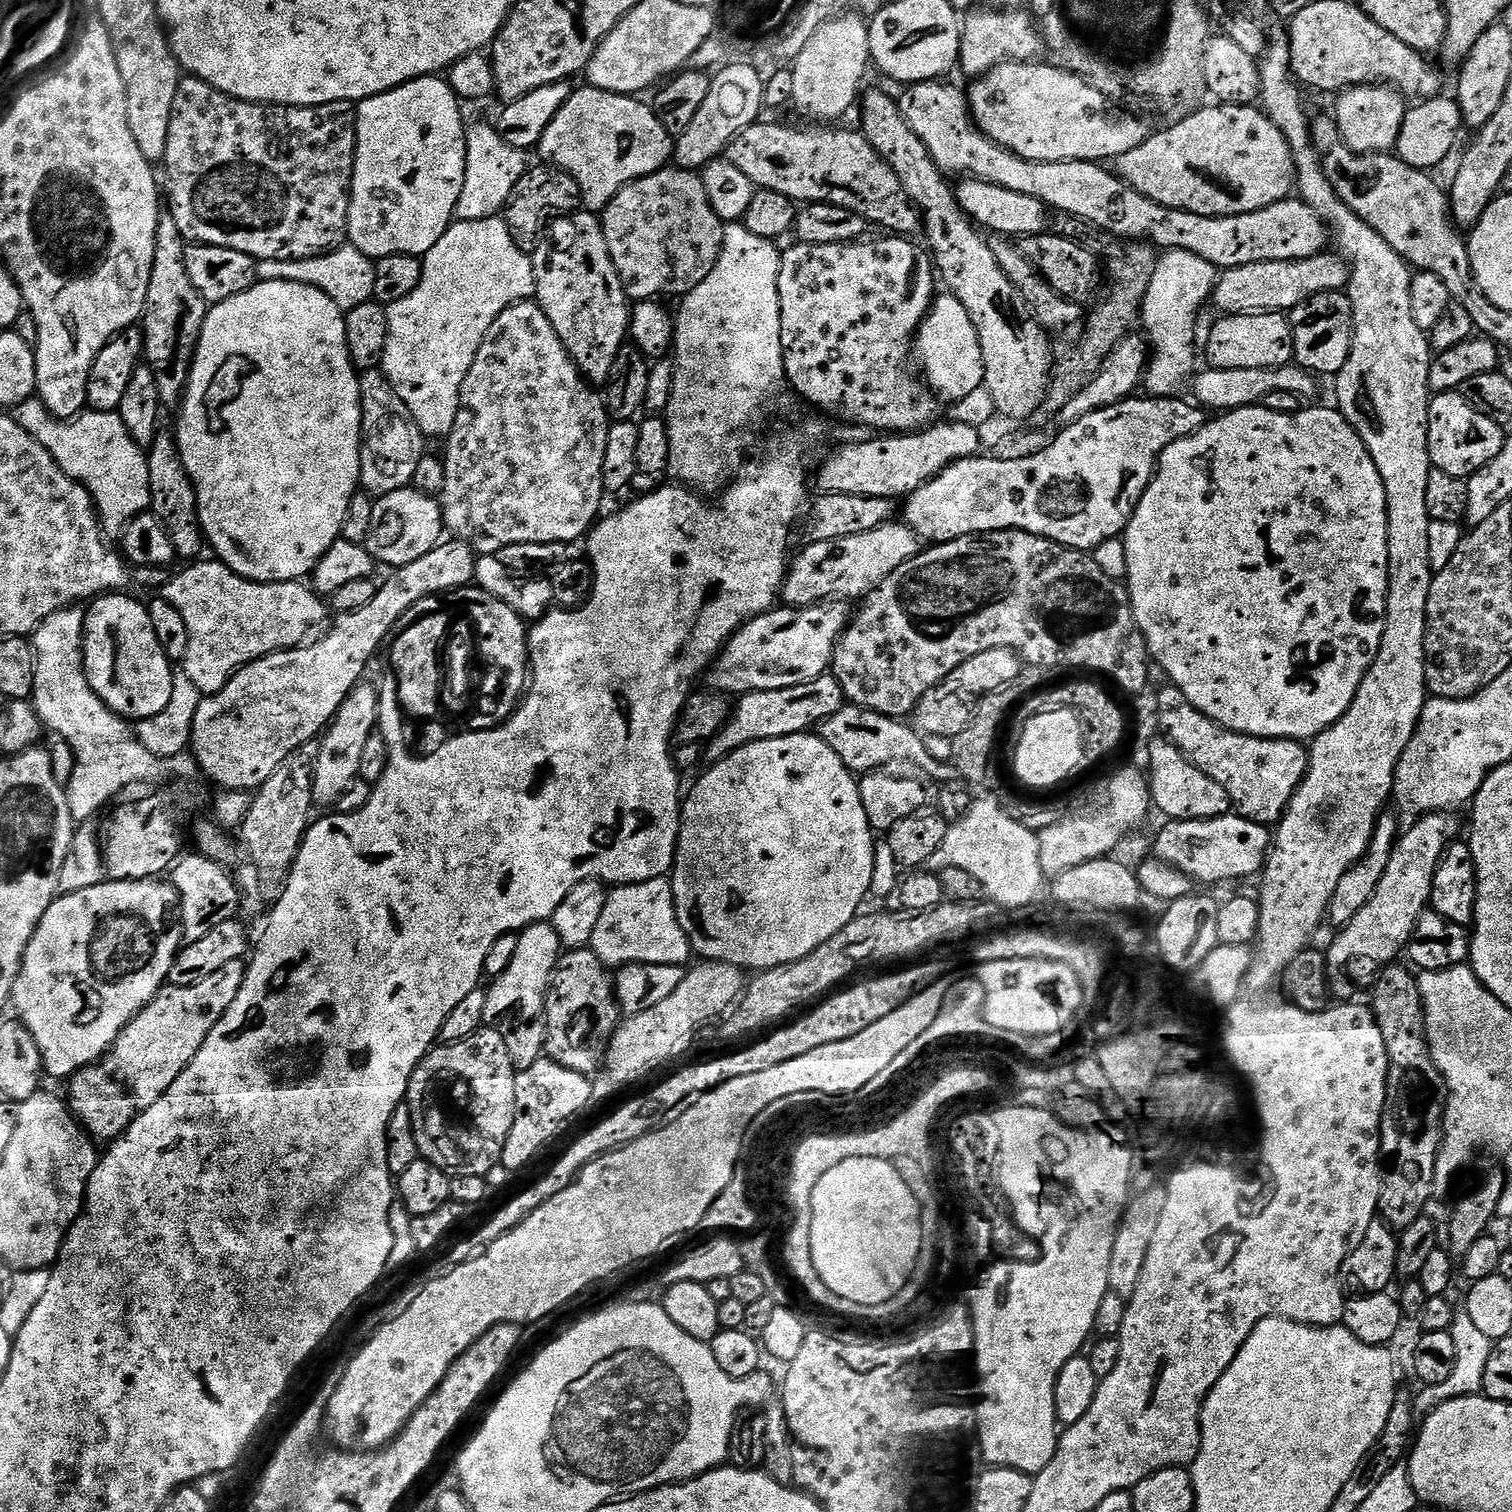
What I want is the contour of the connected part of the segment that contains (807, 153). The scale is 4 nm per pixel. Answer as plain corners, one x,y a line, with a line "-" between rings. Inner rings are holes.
764,124
746,126
728,146
726,159
749,176
757,189
769,188
786,194
797,202
815,202
846,206
854,214
862,214
873,225
881,224
892,234
912,234
922,224
922,212
900,181
899,174
876,152
863,131
851,132
848,128
795,128
792,124

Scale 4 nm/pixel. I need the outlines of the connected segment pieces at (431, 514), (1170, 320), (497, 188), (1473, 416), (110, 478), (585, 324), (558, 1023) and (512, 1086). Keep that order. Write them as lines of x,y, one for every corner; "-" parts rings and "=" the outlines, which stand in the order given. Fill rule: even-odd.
409,486
376,500
371,539
376,540
375,551
381,565
392,564
391,567
397,569
422,558
422,554
430,554
430,550
441,543
445,532
444,509
435,495
=
1173,248
1155,261
1152,277
1148,279
1148,293
1142,305
1143,331
1156,342
1150,363
1144,373
1143,387
1149,388
1153,397
1179,397
1184,387
1189,387
1196,368
1196,345
1206,350
1216,321
1210,312
1200,312
1204,303
1213,299
1218,287
1218,269
1206,258
1193,252
-
1196,315
1198,315
1196,319
-
1193,371
1193,372
1192,372
-
1189,379
1189,380
1188,380
=
472,123
465,131
467,138
467,174
464,179
464,216
467,220
481,220
482,218
499,215
507,207
510,194
514,186
524,176
528,169
525,153
510,146
492,123
=
1463,391
1437,392
1431,397
1428,405
1428,449
1432,459
1432,467
1438,470
1446,470
1446,474
1473,476
1486,462
1490,462
1502,450
1504,445
1505,429
1496,420
1492,420
1486,414
1482,414
1470,401
1464,397
=
29,398
21,401
14,415
31,436
38,438
38,442
50,450
63,472
87,488
96,502
100,521
109,533
123,533
139,512
149,511
152,494
148,458
119,411
85,410
79,416
57,418
39,398
=
587,210
561,215
551,221
546,240
552,243
548,253
541,260
535,261
535,303
552,319
553,326
564,339
564,345
576,361
576,367
583,372
584,379
593,386
607,385
612,379
612,371
616,368
620,349
625,347
630,336
630,301
624,292
618,270
610,258
601,217
=
591,947
573,948
560,957
556,973
552,976
552,986
548,989
548,1043
547,1051
551,1059
572,1070
593,1074
605,1063
608,1046
622,1019
622,1004
618,999
618,989
614,983
609,965
600,960
=
492,1026
481,1027
479,1032
467,1036
465,1040
433,1047
412,1071
406,1097
414,1118
421,1157
456,1174
487,1177
488,1171
501,1163
506,1138
510,1138
510,1126
514,1126
517,1071
512,1064
510,1050
506,1050
503,1032

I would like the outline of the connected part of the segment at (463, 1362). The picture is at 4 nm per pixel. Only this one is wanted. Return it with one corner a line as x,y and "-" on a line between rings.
519,1325
492,1327
486,1335
482,1336
478,1343
474,1344
471,1350
467,1351
450,1368
446,1378
440,1383
440,1388
433,1395
436,1399
436,1404
432,1404
432,1408
438,1408
436,1414
434,1414
434,1420
432,1420
434,1424
440,1424
444,1432
448,1428
454,1434
459,1431
462,1420
509,1364
522,1340
522,1332
523,1329

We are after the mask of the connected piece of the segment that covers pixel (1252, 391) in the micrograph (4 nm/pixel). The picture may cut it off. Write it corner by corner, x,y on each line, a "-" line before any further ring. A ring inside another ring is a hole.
1285,366
1282,368
1214,368
1208,372
1201,371
1195,377
1195,399
1205,409
1217,408
1217,413
1232,412
1235,408
1250,408
1259,405
1270,394
1285,392
1311,398
1316,392
1317,377
1299,366
-
1200,376
1200,377
1199,377

